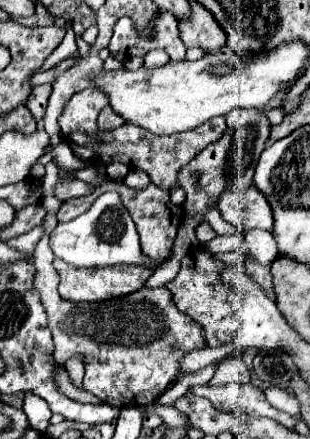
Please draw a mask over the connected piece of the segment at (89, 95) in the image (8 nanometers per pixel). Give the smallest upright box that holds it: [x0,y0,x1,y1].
[58,90,226,192]

